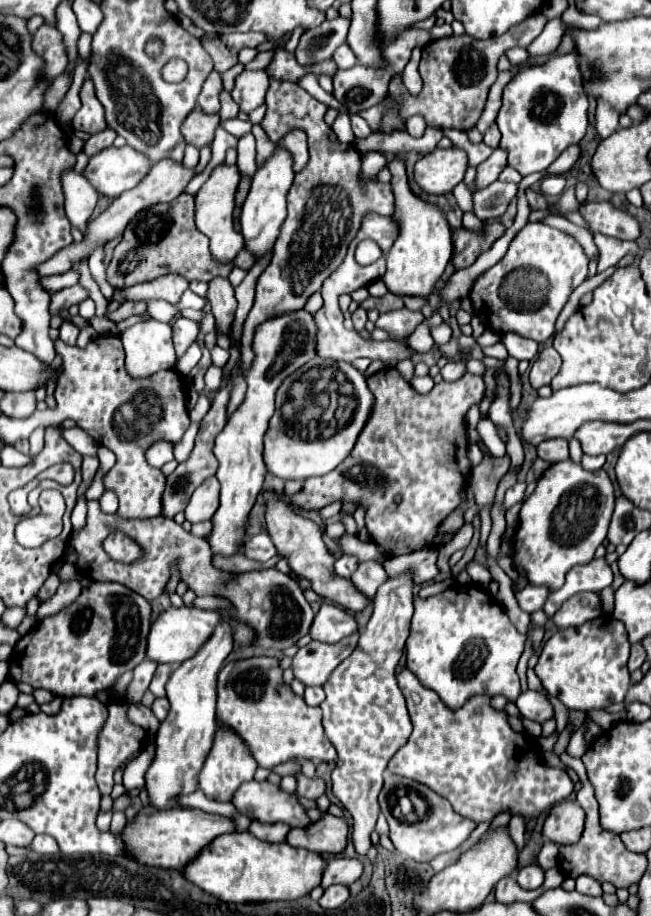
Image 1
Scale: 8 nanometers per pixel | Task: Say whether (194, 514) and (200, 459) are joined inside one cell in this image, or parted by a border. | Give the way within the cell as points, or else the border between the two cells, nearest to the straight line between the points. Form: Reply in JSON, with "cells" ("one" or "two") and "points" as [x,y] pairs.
{"cells":"two","points":[[184,512],[193,492],[203,482],[208,481],[209,478],[216,477]]}

